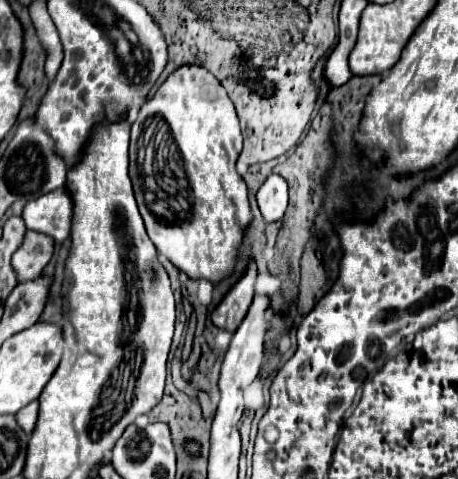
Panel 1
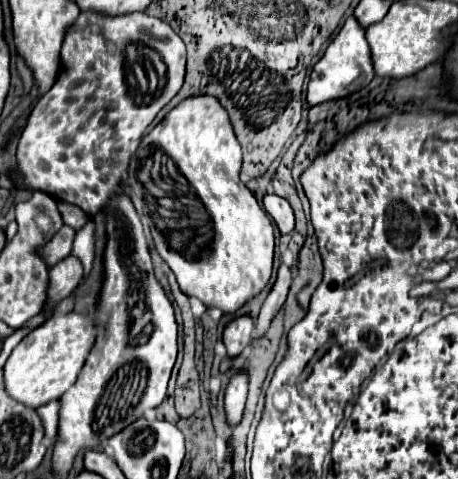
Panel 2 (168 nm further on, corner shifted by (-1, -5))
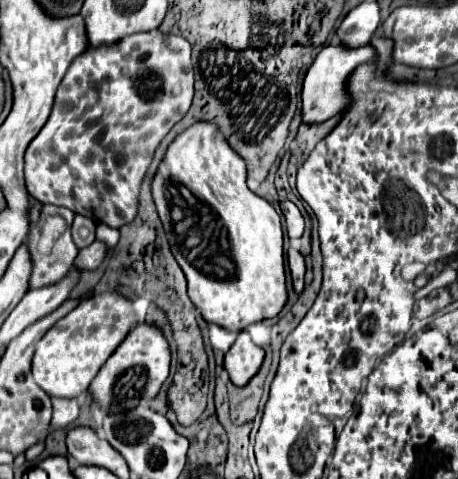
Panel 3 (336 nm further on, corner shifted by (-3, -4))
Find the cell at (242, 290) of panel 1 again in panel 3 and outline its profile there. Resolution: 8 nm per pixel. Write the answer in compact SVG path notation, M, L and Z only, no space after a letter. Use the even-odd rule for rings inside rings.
M240 331L234 345L224 357L224 367L230 373L234 385L246 385L252 375L258 373L264 359L264 349L258 347L248 331Z

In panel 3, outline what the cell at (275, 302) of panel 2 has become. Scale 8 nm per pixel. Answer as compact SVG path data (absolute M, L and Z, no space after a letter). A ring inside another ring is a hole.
M294 247L288 249L288 267L290 267L290 275L292 275L292 287L296 293L300 293L304 289L306 265L304 265L304 257Z

